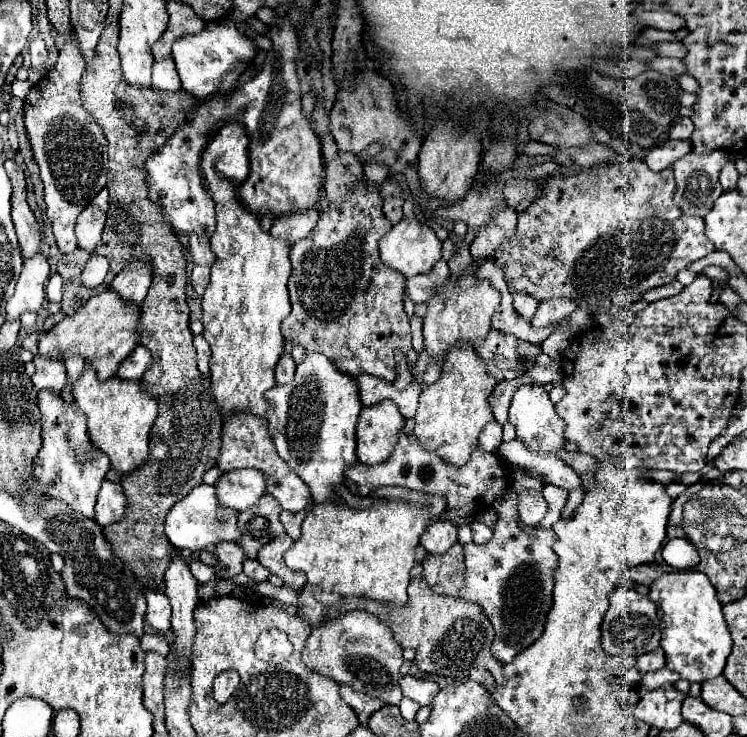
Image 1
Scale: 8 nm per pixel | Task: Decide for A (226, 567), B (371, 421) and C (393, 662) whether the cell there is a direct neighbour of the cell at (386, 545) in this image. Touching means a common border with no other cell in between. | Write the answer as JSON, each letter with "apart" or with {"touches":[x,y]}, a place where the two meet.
{"A":"apart","B":"apart","C":{"touches":[319,623]}}

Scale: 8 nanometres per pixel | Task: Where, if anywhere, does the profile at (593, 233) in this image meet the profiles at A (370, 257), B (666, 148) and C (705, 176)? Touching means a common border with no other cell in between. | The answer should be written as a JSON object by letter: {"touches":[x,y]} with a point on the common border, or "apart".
{"A":"apart","B":{"touches":[653,169]},"C":{"touches":[674,202]}}

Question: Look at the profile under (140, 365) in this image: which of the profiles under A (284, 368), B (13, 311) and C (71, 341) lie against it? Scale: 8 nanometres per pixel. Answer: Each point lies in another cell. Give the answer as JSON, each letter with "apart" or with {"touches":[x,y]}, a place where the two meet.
{"A":"apart","B":"apart","C":{"touches":[126,358]}}

